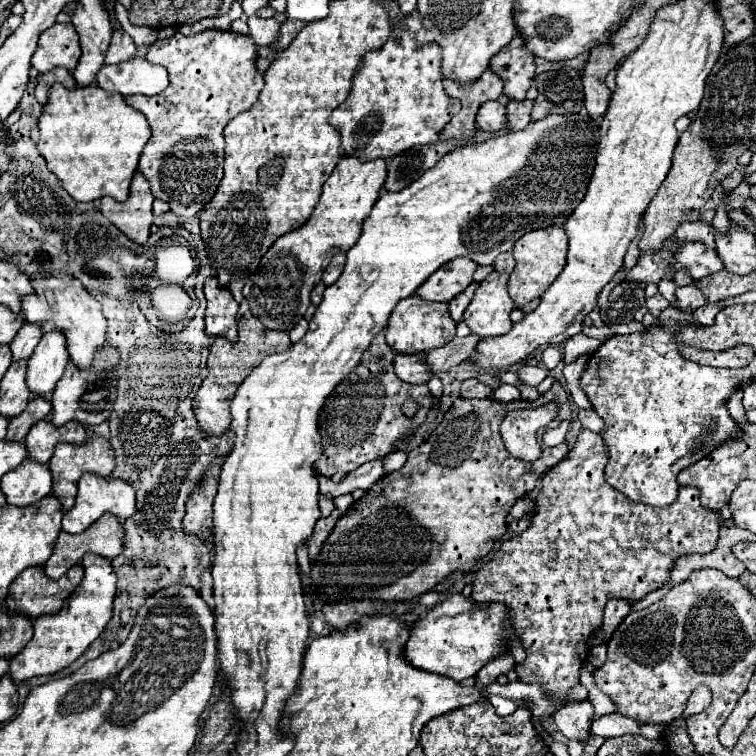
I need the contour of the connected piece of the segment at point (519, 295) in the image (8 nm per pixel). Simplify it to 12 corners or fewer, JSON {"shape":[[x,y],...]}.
{"shape":[[560,225],[514,243],[508,291],[516,305],[542,297],[566,263]]}

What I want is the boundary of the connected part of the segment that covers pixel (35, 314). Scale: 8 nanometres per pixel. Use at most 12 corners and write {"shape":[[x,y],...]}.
{"shape":[[32,275],[22,303],[88,371],[106,343],[100,303],[70,275]]}

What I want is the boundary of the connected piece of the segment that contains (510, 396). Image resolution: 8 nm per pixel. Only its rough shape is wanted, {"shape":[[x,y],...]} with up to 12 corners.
{"shape":[[500,383],[492,395],[498,401],[516,401],[520,391],[514,385]]}

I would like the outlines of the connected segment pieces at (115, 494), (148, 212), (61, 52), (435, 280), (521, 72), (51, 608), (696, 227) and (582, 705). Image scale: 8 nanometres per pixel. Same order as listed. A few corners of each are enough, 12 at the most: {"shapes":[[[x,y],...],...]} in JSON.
{"shapes":[[[82,475],[76,503],[62,517],[80,533],[100,515],[128,519],[134,491],[122,479]],[[136,173],[130,197],[100,201],[100,213],[128,239],[146,245],[152,225],[152,193]],[[56,23],[40,35],[32,67],[74,71],[80,43],[74,25]],[[452,259],[416,295],[448,303],[472,283],[478,263]],[[520,33],[490,61],[508,99],[524,99],[534,55]],[[82,565],[60,579],[42,567],[16,577],[6,599],[10,615],[58,613],[82,581]],[[680,223],[678,241],[704,241],[714,247],[714,227],[698,223]],[[574,701],[554,713],[568,739],[588,741],[590,701]]]}

